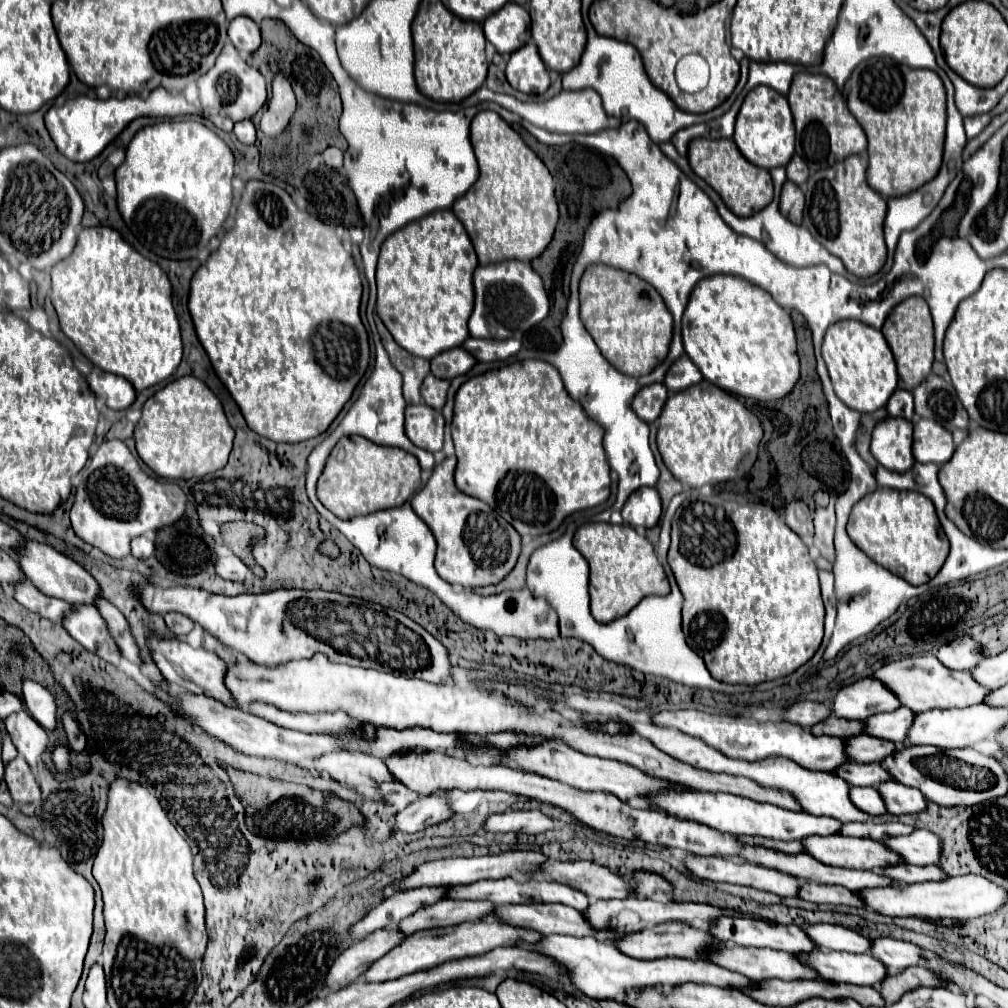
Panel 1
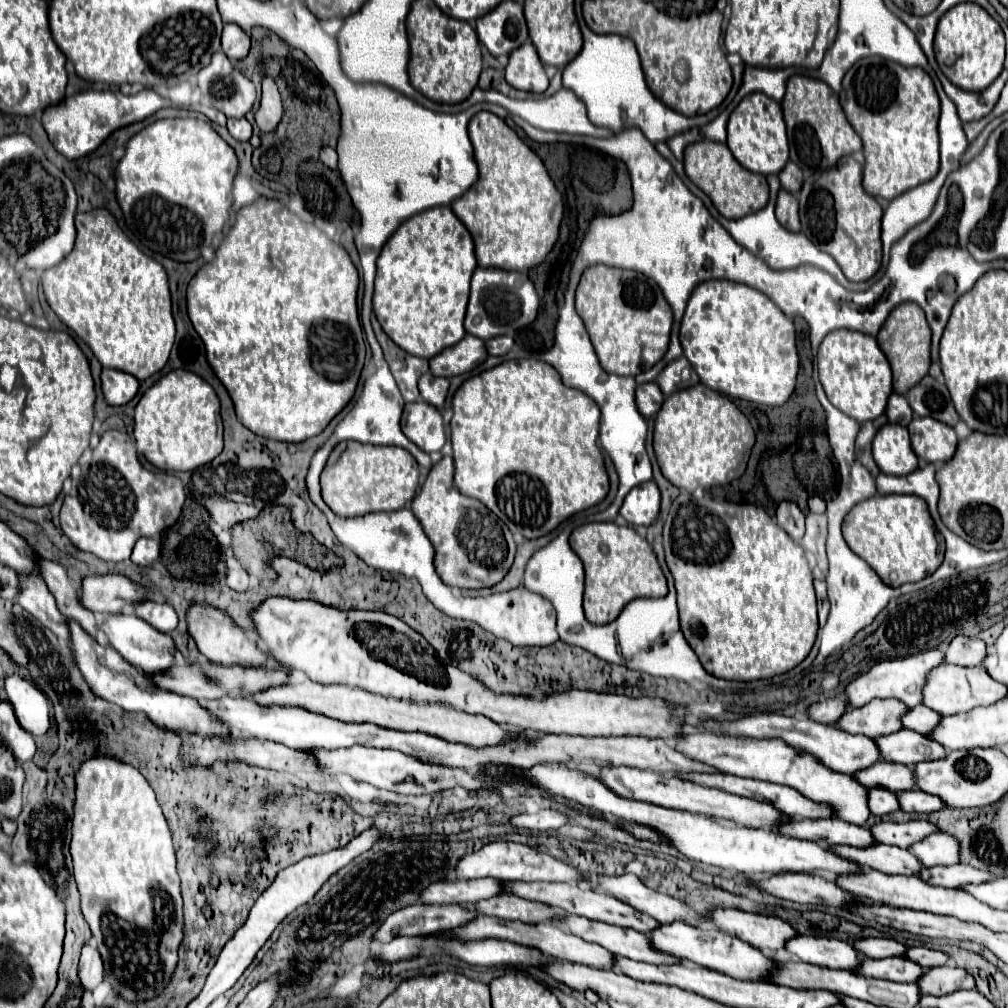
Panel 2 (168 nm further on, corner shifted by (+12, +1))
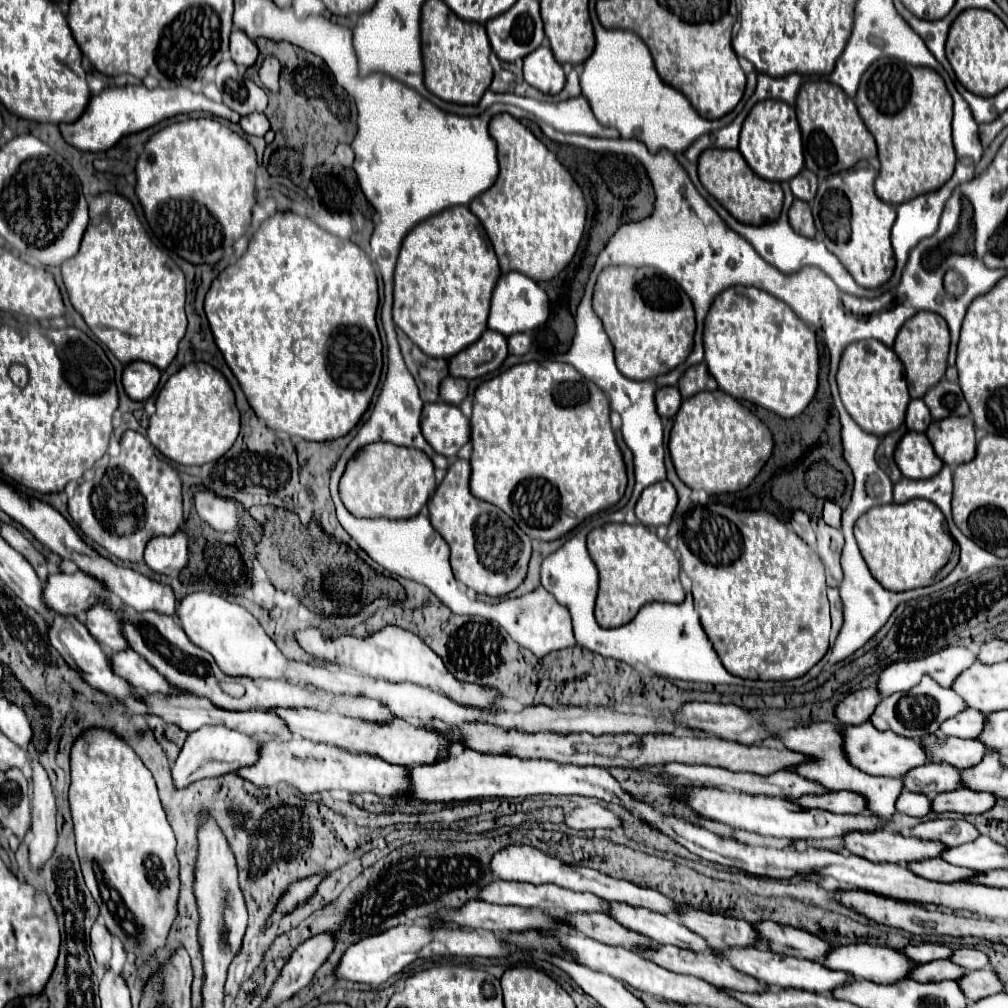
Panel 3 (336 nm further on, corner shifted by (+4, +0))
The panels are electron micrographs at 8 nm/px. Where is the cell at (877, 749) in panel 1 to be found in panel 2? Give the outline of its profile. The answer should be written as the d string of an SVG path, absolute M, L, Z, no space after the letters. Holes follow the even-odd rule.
M899 730L895 734L881 736L875 738L875 742L883 754L883 760L899 762L909 768L925 760L941 760L947 756L941 744L935 744L935 740L927 740L927 736L911 730Z

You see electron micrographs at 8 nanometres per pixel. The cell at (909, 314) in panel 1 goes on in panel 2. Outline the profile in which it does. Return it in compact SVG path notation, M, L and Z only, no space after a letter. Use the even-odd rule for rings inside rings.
M905 302L897 306L889 314L881 332L877 334L877 342L891 364L893 390L905 396L929 372L929 366L931 366L931 328L927 324L925 312L913 302Z

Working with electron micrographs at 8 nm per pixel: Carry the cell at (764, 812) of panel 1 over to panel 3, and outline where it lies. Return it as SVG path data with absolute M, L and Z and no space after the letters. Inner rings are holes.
M877 829L845 833L843 849L869 861L907 865L911 861L939 857L945 845L937 841L919 841L915 837L903 837L897 833L889 833L885 829Z

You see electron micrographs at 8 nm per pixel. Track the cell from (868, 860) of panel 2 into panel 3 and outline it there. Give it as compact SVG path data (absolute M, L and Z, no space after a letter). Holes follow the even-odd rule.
M939 857L913 861L913 863L907 865L907 869L911 869L919 877L931 879L931 881L961 881L961 879L969 879L969 877L975 875L975 871L949 865L949 863L941 861Z

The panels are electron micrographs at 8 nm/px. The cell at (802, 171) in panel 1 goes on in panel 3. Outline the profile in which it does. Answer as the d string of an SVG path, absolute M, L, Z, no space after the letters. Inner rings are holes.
M803 169L797 177L793 177L791 181L791 191L797 199L801 201L811 201L811 197L815 197L815 189L817 189L817 177L815 173L811 173L809 169Z

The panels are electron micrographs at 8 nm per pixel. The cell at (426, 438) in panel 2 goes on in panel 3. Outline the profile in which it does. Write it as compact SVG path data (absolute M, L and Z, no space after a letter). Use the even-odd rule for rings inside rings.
M443 401L425 403L421 413L421 431L439 455L451 459L469 441L469 419L463 417L459 407Z

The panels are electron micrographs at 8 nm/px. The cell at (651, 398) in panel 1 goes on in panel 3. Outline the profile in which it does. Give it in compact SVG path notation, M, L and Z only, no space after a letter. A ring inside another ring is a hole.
M659 387L655 393L655 403L657 403L657 413L661 417L675 417L681 405L679 389L677 387Z

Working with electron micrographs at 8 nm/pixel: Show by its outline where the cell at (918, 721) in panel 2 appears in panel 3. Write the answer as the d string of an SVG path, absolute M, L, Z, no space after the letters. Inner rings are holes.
M965 709L961 711L959 715L947 719L941 723L939 731L943 735L949 735L949 737L961 737L961 739L973 739L981 733L983 729L983 721L985 721L987 715L975 711L975 709Z

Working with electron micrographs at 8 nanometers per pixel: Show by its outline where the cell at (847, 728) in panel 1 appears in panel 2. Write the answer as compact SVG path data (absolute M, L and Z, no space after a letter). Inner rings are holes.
M871 700L863 708L849 710L837 724L849 734L879 738L903 728L899 724L903 712L907 712L907 704L899 704L899 700Z

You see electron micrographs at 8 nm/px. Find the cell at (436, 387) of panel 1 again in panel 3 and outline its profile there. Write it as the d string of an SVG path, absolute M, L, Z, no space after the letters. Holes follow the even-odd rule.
M445 377L439 385L439 397L445 403L459 405L467 397L467 381L455 379L455 377Z

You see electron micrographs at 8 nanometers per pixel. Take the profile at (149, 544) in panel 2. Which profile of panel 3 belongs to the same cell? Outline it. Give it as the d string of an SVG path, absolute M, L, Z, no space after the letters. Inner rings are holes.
M177 531L175 535L153 537L145 547L145 563L161 575L175 575L187 565L187 537Z

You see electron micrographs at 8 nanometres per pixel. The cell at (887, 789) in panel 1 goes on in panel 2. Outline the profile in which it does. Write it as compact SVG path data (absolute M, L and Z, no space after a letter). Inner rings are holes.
M909 790L909 792L901 792L897 796L899 796L899 802L901 802L901 810L905 810L905 812L931 814L935 810L945 808L943 800L939 800L939 796L931 796L923 790Z

